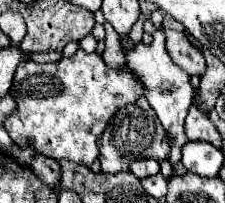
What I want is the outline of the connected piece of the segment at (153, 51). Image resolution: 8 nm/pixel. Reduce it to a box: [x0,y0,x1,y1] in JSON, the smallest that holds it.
[119,27,195,167]

